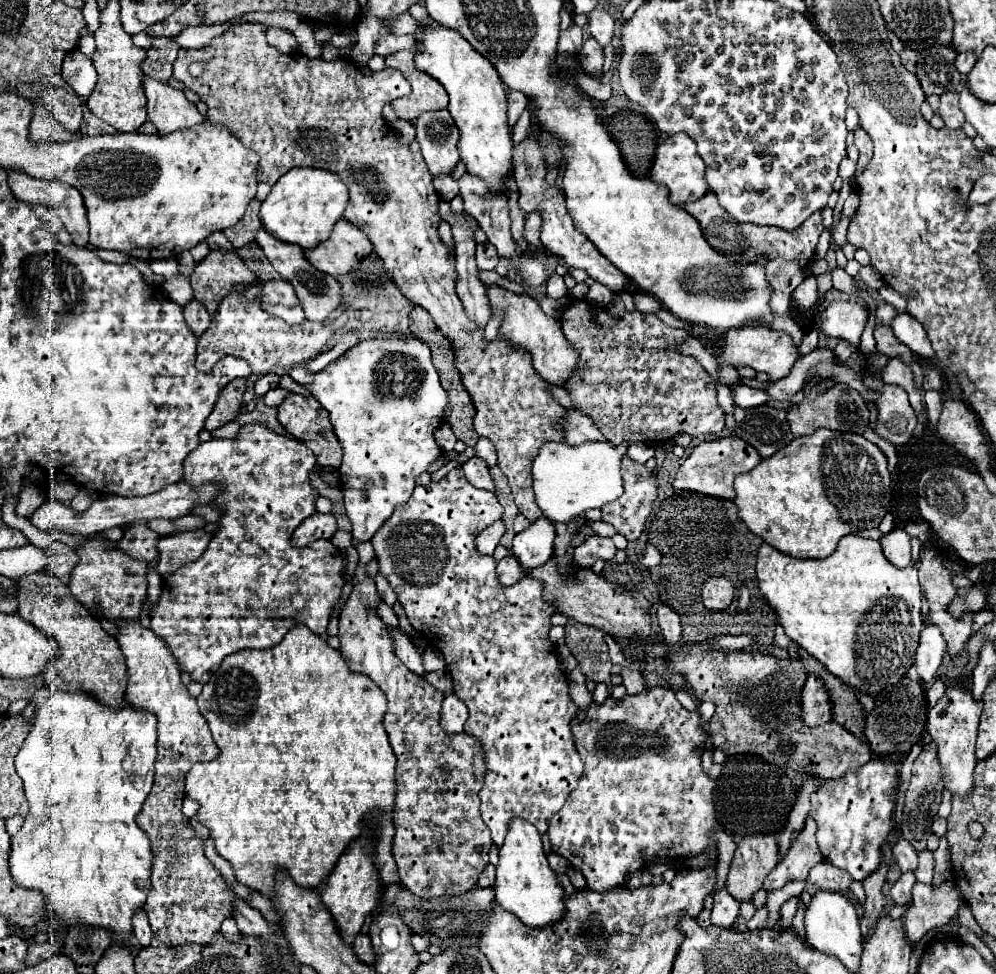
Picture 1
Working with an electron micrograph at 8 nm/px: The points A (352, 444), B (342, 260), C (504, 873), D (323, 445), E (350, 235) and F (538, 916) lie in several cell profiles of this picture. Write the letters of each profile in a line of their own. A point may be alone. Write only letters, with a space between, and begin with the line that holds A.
A
B E
C F
D

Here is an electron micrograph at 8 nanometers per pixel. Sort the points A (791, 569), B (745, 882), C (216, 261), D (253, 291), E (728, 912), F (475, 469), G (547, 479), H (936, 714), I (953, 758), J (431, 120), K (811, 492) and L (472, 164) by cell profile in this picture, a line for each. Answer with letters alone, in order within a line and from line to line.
A
B
C
D
E
F
G
H I
J
K
L

